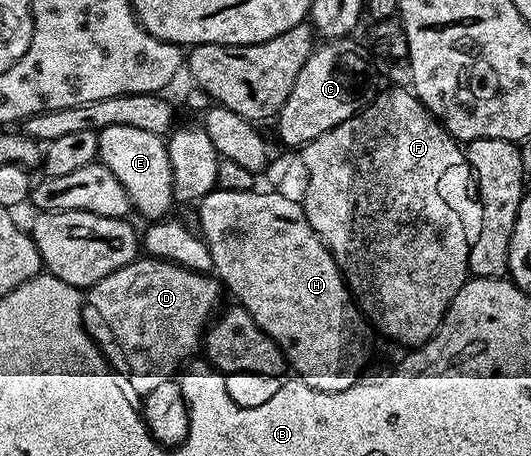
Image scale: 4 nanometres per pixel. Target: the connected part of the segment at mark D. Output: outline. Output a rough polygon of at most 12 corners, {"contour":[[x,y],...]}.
{"contour":[[142,255],[88,305],[139,378],[199,352],[213,276]]}

